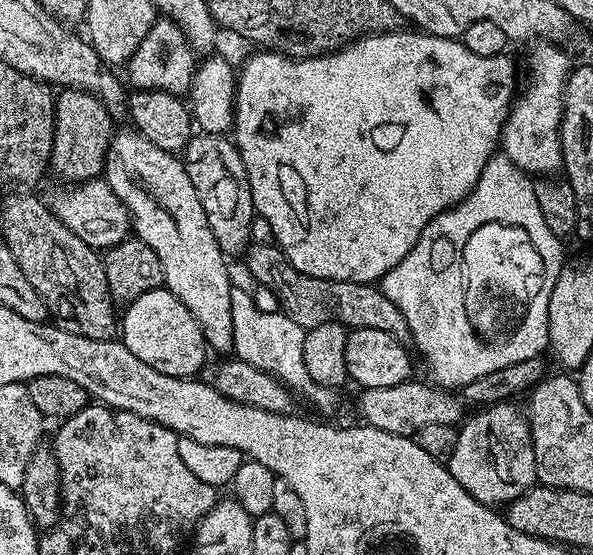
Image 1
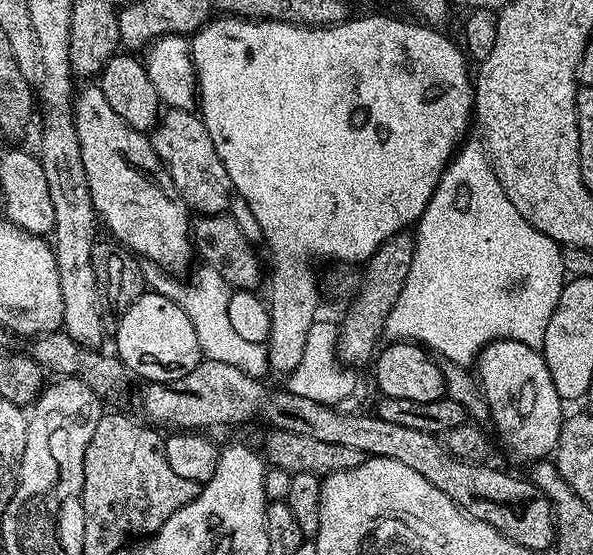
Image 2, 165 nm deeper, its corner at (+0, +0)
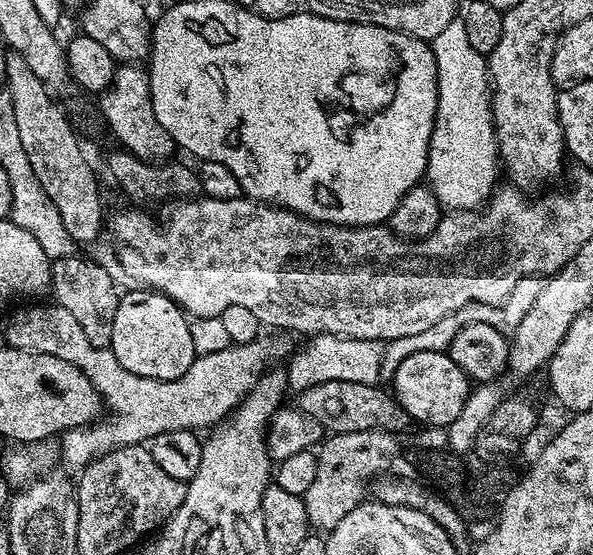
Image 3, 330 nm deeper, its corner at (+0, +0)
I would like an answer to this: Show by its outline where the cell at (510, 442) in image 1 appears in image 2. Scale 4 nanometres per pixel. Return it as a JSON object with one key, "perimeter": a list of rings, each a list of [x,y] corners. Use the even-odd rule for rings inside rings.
{"perimeter":[[[491,340],[480,349],[479,356],[484,359],[484,373],[478,377],[484,401],[488,404],[487,415],[496,423],[496,432],[500,435],[500,444],[512,456],[520,460],[535,462],[551,457],[556,450],[560,437],[560,407],[562,401],[554,388],[554,381],[547,369],[547,362],[537,349],[513,340]]]}

